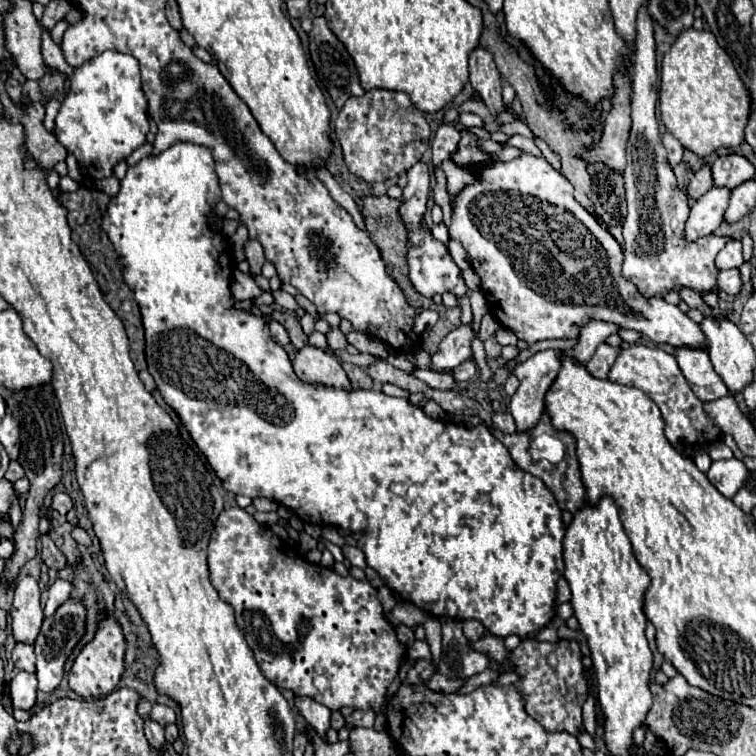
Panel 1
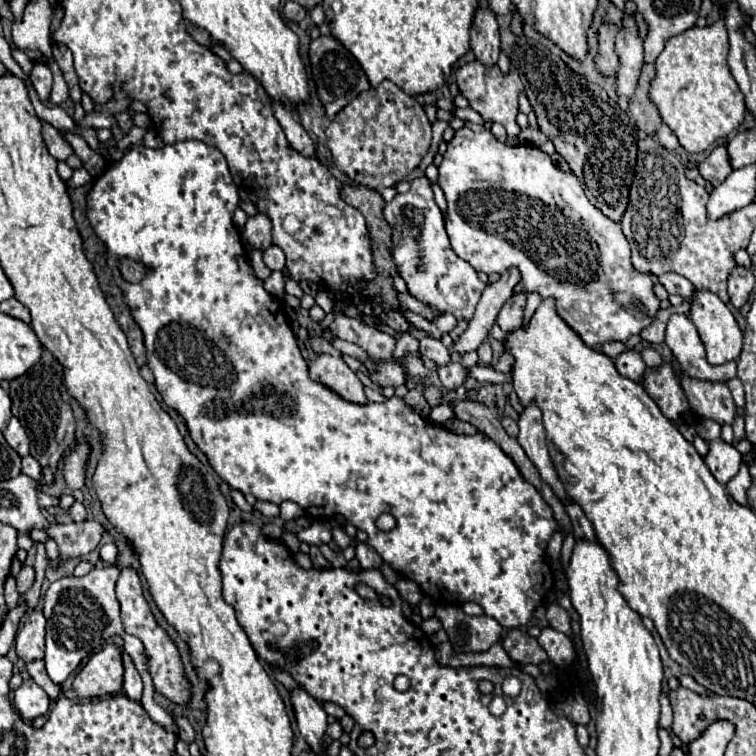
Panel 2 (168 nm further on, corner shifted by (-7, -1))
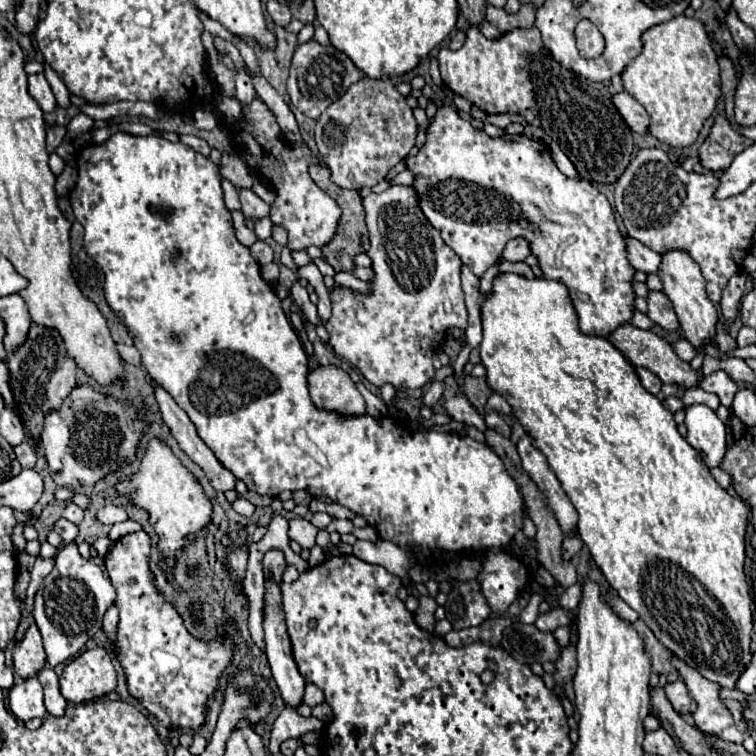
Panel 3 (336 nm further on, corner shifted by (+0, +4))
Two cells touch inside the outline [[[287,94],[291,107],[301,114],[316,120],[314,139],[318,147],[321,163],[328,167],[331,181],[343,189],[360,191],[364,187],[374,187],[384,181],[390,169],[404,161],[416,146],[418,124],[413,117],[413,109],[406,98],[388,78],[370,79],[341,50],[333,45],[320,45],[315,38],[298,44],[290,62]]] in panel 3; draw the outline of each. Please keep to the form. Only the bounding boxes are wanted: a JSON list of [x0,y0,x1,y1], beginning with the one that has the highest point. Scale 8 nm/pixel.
[[287,38,364,120],[314,76,418,192]]

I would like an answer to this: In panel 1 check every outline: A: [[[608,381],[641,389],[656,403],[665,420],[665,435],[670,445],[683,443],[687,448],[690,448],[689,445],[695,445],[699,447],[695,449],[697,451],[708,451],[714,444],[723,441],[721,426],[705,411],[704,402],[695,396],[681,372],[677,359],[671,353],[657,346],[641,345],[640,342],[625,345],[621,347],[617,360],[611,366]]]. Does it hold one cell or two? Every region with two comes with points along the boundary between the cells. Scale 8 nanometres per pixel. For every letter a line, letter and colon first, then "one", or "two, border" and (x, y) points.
A: one

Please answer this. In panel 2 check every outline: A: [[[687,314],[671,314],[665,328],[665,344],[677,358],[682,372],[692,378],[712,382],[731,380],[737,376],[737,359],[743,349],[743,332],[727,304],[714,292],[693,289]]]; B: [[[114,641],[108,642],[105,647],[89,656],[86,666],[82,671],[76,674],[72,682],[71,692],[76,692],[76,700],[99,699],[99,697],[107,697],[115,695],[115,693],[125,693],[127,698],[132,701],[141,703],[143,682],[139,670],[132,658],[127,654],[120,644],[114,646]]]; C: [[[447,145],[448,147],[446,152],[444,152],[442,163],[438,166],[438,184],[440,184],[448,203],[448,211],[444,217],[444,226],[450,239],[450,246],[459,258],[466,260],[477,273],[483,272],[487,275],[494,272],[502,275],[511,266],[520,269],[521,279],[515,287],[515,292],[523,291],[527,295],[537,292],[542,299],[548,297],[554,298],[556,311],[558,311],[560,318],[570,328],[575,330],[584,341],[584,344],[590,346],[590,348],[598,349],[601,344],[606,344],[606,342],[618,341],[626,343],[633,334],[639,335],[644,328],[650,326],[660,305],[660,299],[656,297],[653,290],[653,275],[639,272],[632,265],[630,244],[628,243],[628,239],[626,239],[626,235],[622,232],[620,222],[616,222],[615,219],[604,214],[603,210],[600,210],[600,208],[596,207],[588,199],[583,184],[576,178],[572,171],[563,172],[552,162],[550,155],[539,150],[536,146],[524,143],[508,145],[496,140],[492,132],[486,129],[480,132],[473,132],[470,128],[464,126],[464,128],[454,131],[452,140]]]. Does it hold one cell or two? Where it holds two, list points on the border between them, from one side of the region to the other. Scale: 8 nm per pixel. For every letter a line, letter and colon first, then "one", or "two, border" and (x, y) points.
A: two, border (687, 314), (699, 335), (705, 359), (709, 363), (716, 365), (730, 359), (736, 359)
B: two, border (122, 648), (120, 650), (123, 666), (122, 691)
C: one

